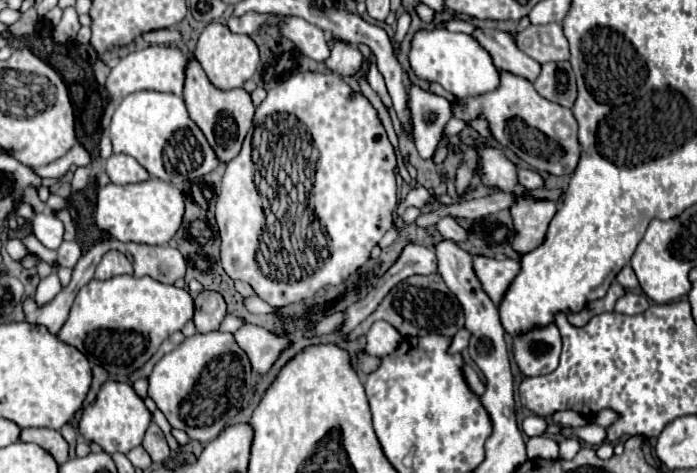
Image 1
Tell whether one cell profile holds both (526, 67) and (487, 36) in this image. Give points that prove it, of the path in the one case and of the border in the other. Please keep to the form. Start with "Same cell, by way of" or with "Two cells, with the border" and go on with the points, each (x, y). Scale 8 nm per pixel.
Same cell, by way of (497, 48)

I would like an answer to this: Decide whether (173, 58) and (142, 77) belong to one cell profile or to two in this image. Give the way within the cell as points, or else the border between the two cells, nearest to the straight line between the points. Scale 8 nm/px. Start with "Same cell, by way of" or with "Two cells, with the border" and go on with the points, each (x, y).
Same cell, by way of (155, 64)

